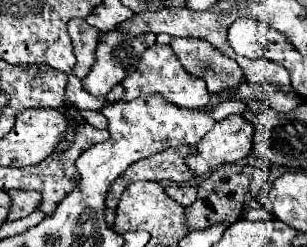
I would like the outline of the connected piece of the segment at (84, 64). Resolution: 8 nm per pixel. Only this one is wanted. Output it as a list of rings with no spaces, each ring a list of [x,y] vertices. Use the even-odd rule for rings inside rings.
[[[74,18],[68,22],[68,34],[76,56],[76,66],[72,74],[84,78],[90,72],[90,66],[94,64],[94,52],[96,52],[100,32],[94,26],[86,24],[84,18]]]

